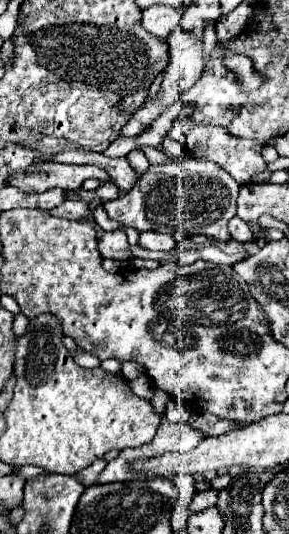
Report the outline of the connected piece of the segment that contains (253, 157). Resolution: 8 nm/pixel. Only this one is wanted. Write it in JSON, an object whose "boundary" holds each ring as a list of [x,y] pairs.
{"boundary":[[[193,125],[191,133],[187,135],[187,149],[193,153],[193,157],[199,159],[209,159],[221,165],[237,183],[247,183],[255,173],[267,171],[267,163],[263,161],[261,153],[255,149],[255,143],[251,141],[241,141],[233,135],[229,135],[223,127],[213,127],[213,125]]]}

